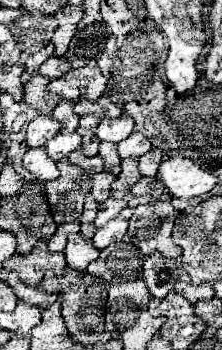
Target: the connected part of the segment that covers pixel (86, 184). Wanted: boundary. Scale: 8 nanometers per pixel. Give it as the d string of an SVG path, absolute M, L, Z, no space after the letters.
M67 159L57 161L57 167L61 175L55 181L49 181L45 191L53 219L57 223L71 223L81 217L83 199L91 189L91 177Z

